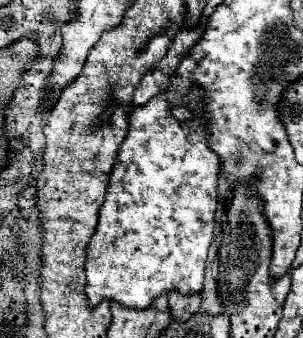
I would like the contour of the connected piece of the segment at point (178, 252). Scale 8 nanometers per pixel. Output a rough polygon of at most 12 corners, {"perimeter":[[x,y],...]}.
{"perimeter":[[132,109],[86,247],[88,307],[202,291],[220,159]]}

